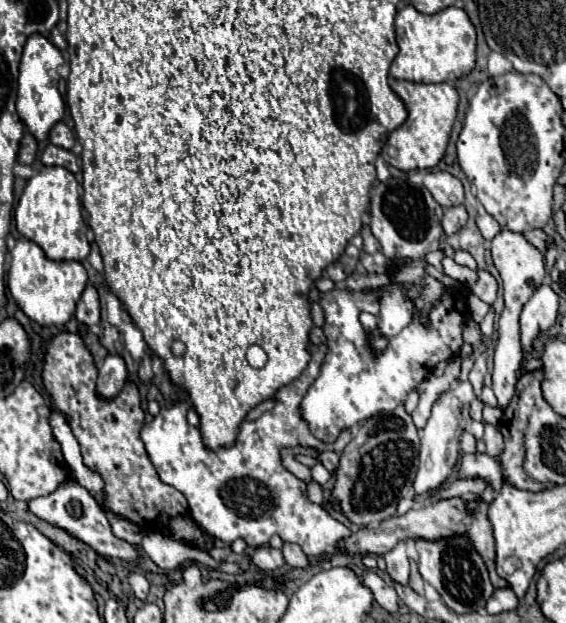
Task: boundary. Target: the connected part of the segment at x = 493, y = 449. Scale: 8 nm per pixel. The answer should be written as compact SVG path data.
M485 425L485 437L483 437L485 445L487 445L487 453L489 455L497 455L503 447L503 437L501 433L497 431L495 425Z

